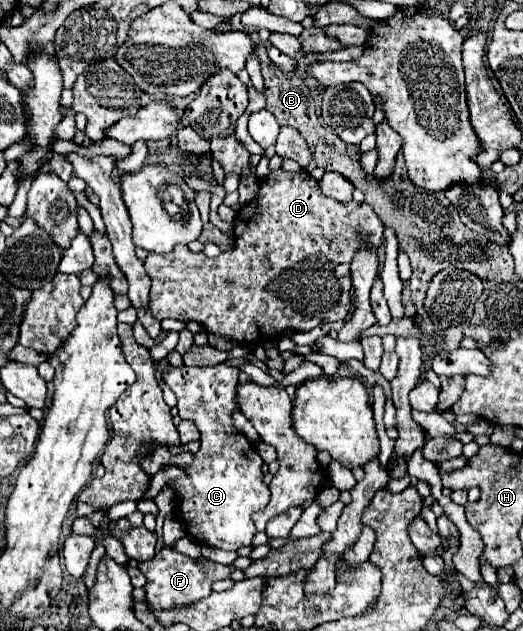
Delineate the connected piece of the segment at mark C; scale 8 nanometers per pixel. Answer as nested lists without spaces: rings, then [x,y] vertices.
[[[220,363],[214,367],[168,367],[162,373],[164,383],[178,397],[180,419],[188,419],[200,431],[200,449],[194,461],[182,467],[186,477],[168,481],[176,491],[176,517],[184,531],[210,547],[236,551],[250,545],[256,535],[252,513],[260,511],[270,501],[270,489],[262,483],[262,459],[254,445],[232,425],[236,407],[238,369]]]

